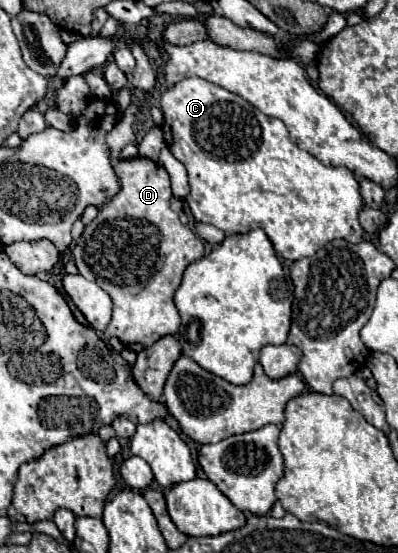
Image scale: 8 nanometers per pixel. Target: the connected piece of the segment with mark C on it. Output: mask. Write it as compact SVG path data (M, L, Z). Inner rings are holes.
M189 77L165 91L161 109L165 143L173 157L185 165L189 175L191 191L187 207L195 221L215 225L225 235L263 229L277 255L287 261L311 257L333 239L345 239L349 243L359 243L363 239L363 229L357 221L363 197L355 175L347 167L323 165L317 157L299 149L291 143L283 121L263 115L243 97L199 77Z

